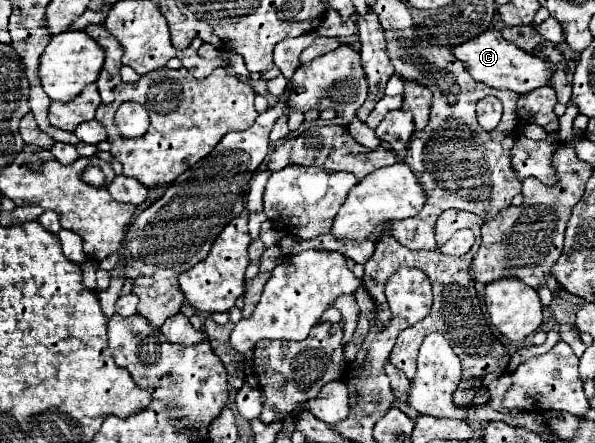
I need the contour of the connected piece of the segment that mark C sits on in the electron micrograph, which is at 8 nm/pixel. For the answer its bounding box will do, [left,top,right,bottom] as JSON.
[452,30,556,94]

